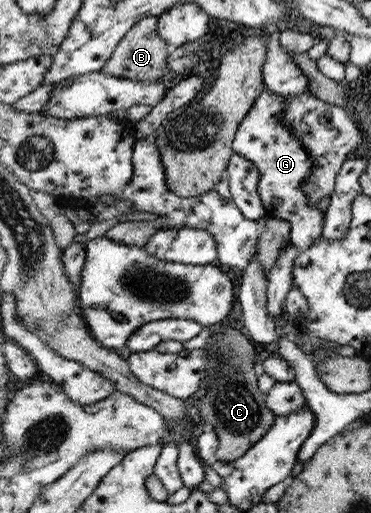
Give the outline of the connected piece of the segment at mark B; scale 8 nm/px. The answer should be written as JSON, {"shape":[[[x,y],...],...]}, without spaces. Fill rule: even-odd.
{"shape":[[[151,16],[142,19],[121,41],[114,55],[107,61],[102,70],[106,75],[117,78],[130,78],[131,80],[170,80],[174,82],[178,78],[178,72],[174,71],[168,63],[170,57],[169,43],[161,35],[160,17]]]}

